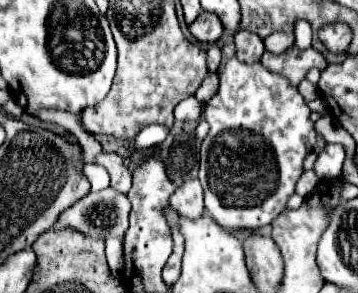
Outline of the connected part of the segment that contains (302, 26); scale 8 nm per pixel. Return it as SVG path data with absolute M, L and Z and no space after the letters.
M298 20L294 28L294 44L300 49L306 49L312 44L312 28L305 20Z

